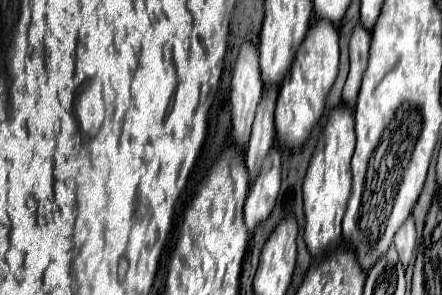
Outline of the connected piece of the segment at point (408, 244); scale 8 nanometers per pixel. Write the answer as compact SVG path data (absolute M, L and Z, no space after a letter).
M409 217L409 219L399 227L399 231L395 233L395 239L393 239L393 243L395 243L395 247L397 247L397 253L399 253L399 261L401 261L403 265L407 265L407 263L411 261L411 257L413 257L415 239L417 239L417 235L415 235L413 217Z

